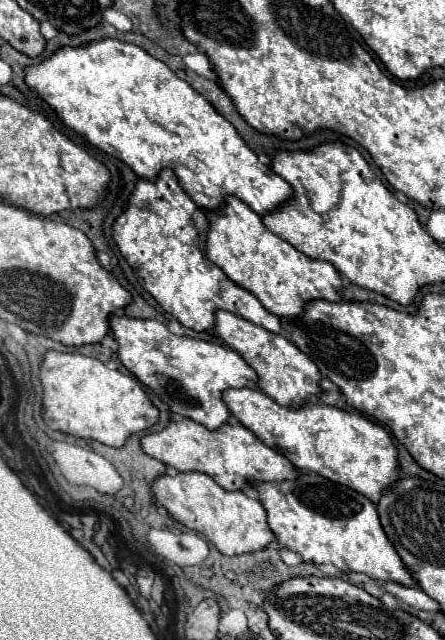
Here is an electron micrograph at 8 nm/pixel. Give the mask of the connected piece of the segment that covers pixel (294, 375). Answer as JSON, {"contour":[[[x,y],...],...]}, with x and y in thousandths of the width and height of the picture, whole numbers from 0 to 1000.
{"contour":[[[510,484],[483,488],[483,522],[524,547],[533,547],[546,563],[578,581],[582,588],[582,606],[613,622],[618,628],[636,634],[672,634],[685,625],[712,619],[721,613],[717,594],[721,584],[703,563],[685,556],[654,531],[645,531],[636,522],[613,522],[533,491],[519,491]]]}

